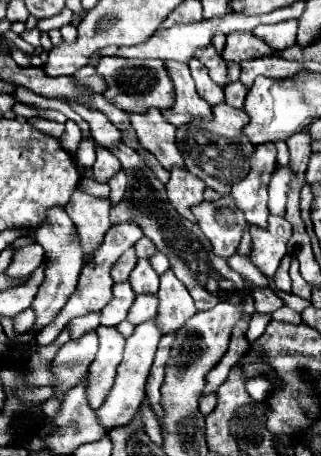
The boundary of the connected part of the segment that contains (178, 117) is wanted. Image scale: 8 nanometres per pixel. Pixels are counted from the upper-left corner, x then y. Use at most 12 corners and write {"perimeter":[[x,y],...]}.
{"perimeter":[[188,64],[168,68],[176,104],[162,116],[174,124],[212,120],[212,106],[192,84]]}

